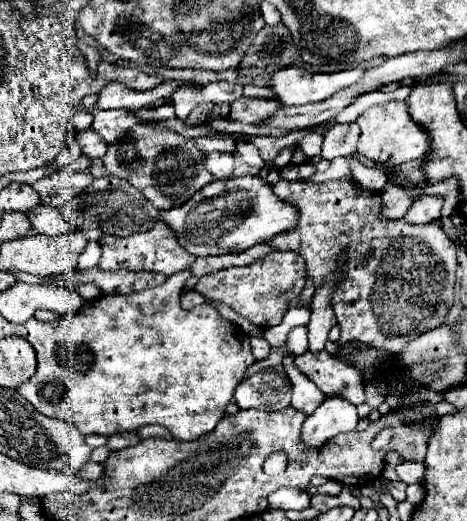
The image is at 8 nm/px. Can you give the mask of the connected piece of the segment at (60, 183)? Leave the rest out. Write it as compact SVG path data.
M56 172L50 178L42 178L32 184L32 188L40 196L40 204L48 204L54 208L60 208L64 202L68 202L74 194L82 192L90 182L94 180L92 174L68 174L68 172Z

